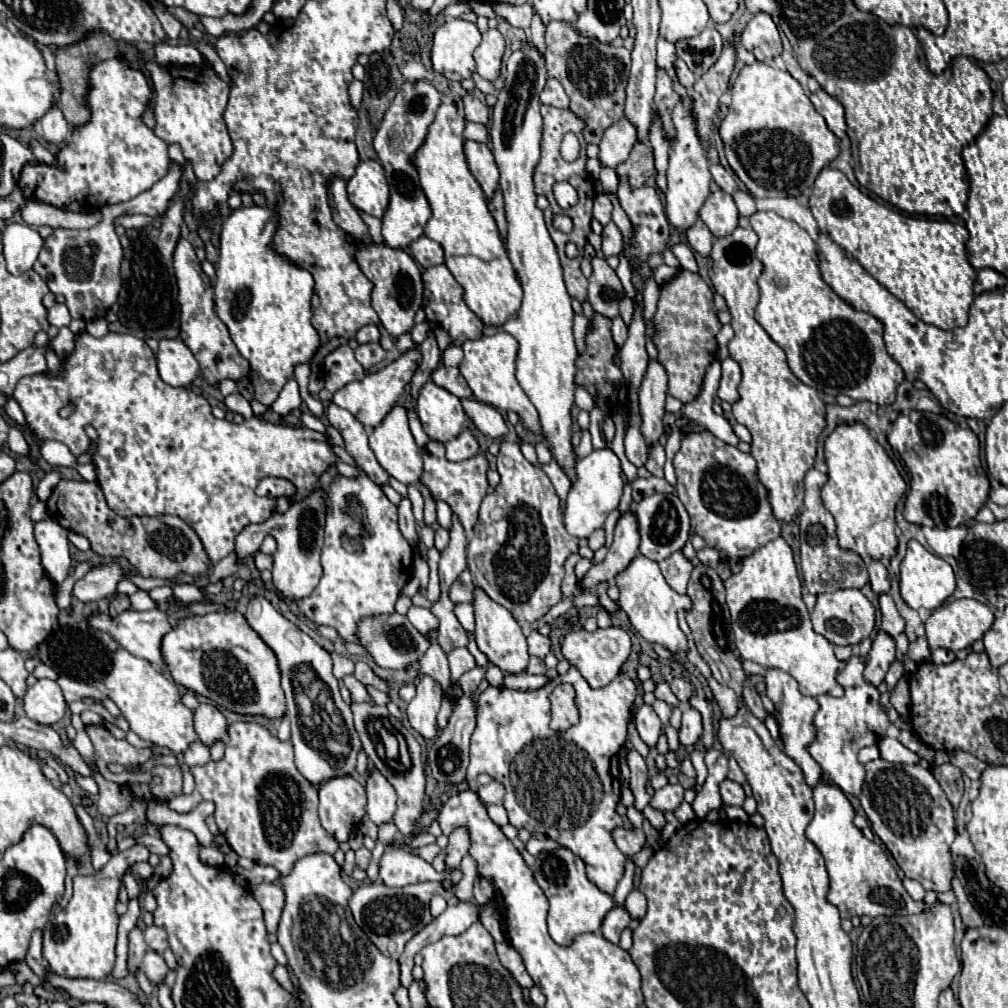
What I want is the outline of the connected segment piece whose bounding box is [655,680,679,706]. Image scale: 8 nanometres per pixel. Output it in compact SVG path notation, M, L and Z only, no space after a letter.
M665 680L655 684L655 696L657 696L659 700L665 700L669 706L677 706L677 704L679 704L679 700L675 698L675 694L671 692L671 688L669 688L669 684L667 684Z

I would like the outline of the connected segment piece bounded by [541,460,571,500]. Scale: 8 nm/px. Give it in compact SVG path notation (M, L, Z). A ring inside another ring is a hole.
M553 460L551 464L547 464L547 466L541 466L543 470L545 470L545 474L549 476L549 480L553 482L553 486L555 486L555 490L561 494L561 500L565 498L565 492L569 490L569 476L565 474L565 470L557 464L557 460Z

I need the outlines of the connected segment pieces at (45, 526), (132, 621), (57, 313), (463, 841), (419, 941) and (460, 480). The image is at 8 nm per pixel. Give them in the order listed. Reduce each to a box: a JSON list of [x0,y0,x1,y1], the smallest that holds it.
[[33,518,71,584],[89,608,173,674],[49,304,71,328],[445,826,471,868],[399,900,481,986],[421,442,489,538]]

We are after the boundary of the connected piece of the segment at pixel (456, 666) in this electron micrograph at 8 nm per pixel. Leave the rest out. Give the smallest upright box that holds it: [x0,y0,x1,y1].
[449,648,475,682]

